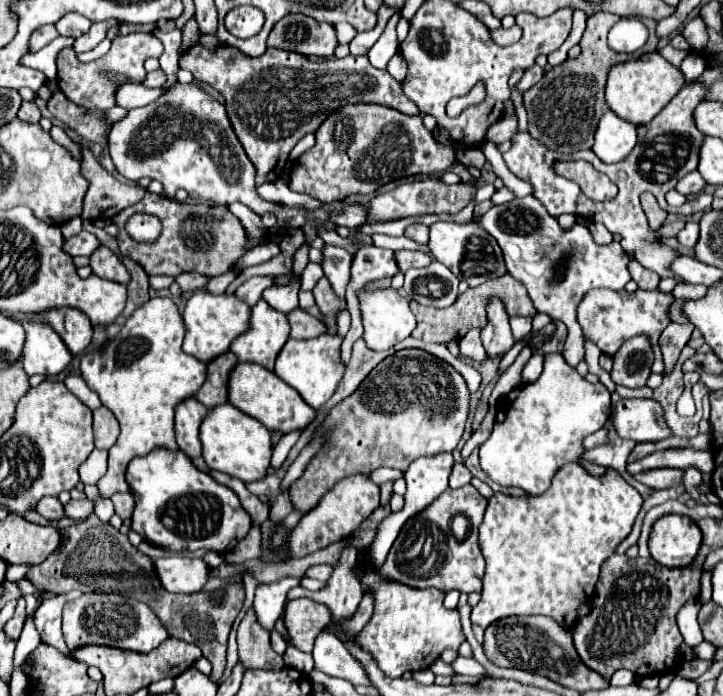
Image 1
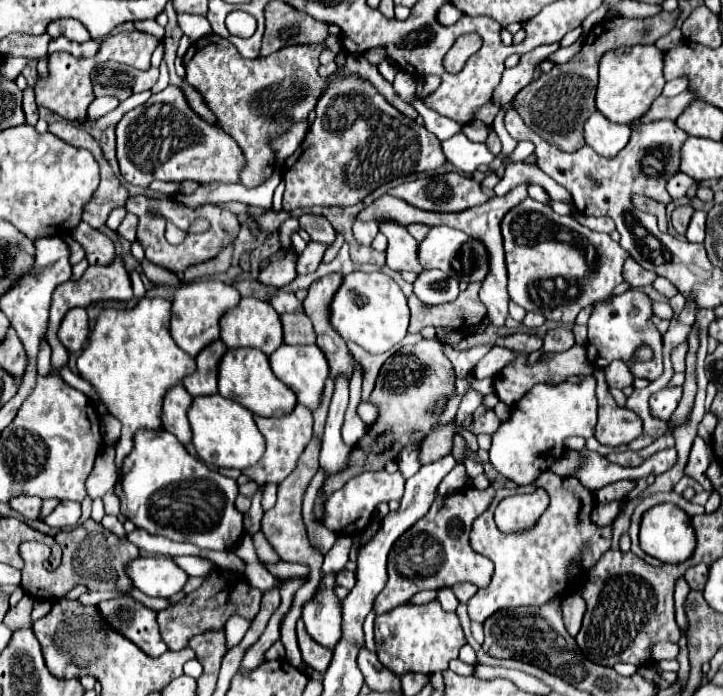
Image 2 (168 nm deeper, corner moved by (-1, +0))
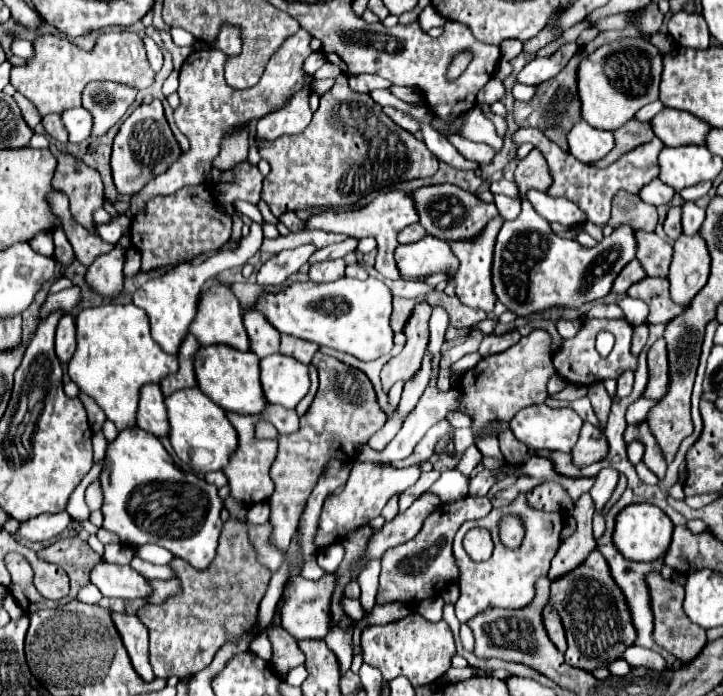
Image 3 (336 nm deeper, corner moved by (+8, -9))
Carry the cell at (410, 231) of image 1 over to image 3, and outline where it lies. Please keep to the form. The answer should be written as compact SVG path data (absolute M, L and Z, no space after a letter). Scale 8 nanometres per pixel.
M414 224L414 226L408 226L404 228L400 234L398 234L398 242L400 244L410 244L410 242L418 242L426 236L426 230L420 226L420 224Z

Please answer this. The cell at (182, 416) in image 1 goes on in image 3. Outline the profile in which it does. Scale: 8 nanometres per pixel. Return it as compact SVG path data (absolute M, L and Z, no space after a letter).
M158 384L142 386L136 424L142 430L146 430L146 432L150 432L154 436L166 436L168 434L166 404L164 404L164 394L162 394Z

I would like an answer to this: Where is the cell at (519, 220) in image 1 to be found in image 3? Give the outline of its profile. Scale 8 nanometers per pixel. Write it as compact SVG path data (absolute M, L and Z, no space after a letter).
M524 198L520 216L512 222L504 222L498 232L492 262L492 286L496 298L518 316L528 316L554 306L578 308L584 302L604 298L610 292L614 278L634 258L636 238L632 226L620 224L594 248L584 248L576 240L558 238L550 230L550 224L538 216Z

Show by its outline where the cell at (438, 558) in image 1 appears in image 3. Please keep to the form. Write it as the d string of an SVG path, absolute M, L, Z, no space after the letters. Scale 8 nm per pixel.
M466 496L458 502L440 504L422 524L420 532L394 548L388 548L382 556L382 572L380 572L380 590L376 596L378 604L386 602L420 602L424 598L438 596L452 580L460 574L452 556L452 540L462 522L478 520L492 510L490 500L486 496Z

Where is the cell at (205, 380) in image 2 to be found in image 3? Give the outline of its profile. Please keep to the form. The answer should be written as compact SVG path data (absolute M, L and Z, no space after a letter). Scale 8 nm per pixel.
M186 334L186 342L182 342L182 350L178 350L178 374L170 374L170 378L164 378L160 388L164 396L170 396L172 392L180 388L192 388L196 386L194 378L194 354L200 348L198 340L192 334Z

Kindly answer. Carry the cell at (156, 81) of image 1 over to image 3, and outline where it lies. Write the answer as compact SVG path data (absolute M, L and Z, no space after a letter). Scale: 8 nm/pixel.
M90 82L82 94L82 108L92 114L92 134L106 134L130 108L136 90L116 82Z

